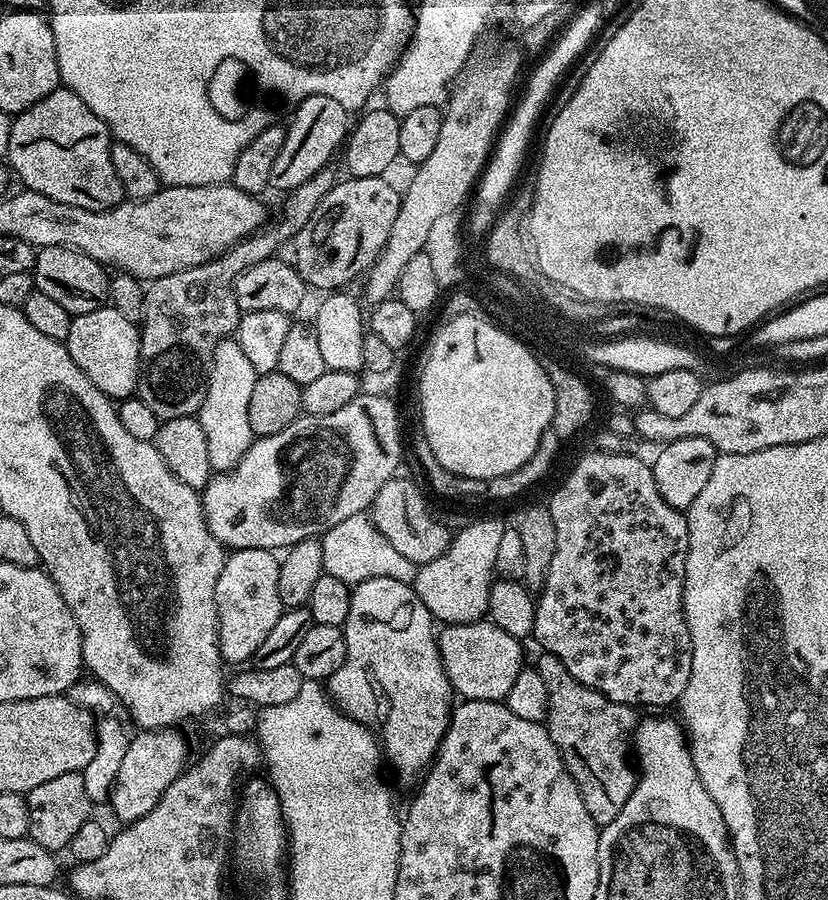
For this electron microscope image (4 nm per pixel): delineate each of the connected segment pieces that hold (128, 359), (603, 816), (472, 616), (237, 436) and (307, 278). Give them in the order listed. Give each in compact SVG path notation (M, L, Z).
M105 306L73 316L66 341L70 358L78 362L78 370L113 401L129 399L140 381L140 329L118 310Z
M541 651L539 655L540 657L534 660L534 666L538 674L542 674L542 682L546 682L548 695L546 727L550 738L560 752L566 770L574 778L582 794L582 802L586 802L586 810L590 810L590 818L594 818L597 826L614 822L614 818L622 814L622 806L626 806L638 779L637 769L630 759L630 741L638 723L637 709L630 704L614 702L598 690L578 682L578 678L574 678L574 674L570 674L570 670L566 670L566 666L562 666L562 662L554 654Z
M476 520L468 524L459 533L453 535L452 542L438 558L434 558L429 564L421 564L416 569L414 587L418 598L426 606L426 610L432 615L433 621L445 624L469 624L475 620L487 617L488 603L490 602L490 590L496 576L496 563L494 558L498 554L498 542L502 539L505 525L496 520Z
M235 339L220 341L212 355L212 363L206 372L206 391L198 413L202 431L206 433L206 446L210 450L210 466L213 473L227 474L246 454L254 439L250 430L250 393L258 373L250 366L250 358L242 354Z
M354 176L341 179L334 185L326 198L318 202L318 210L310 214L310 222L306 222L294 237L294 267L305 285L309 289L340 290L355 276L363 277L380 257L380 251L390 238L401 199L401 189L396 189L384 176Z

